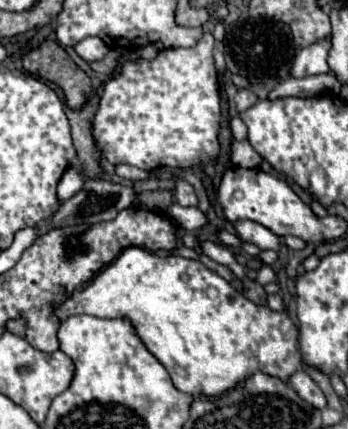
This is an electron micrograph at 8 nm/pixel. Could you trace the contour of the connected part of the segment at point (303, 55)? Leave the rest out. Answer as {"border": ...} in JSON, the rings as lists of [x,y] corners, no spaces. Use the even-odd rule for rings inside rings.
{"border":[[[320,40],[308,48],[302,48],[296,52],[292,68],[288,72],[288,78],[304,78],[314,74],[326,74],[330,72],[326,58],[330,50],[330,40]]]}

